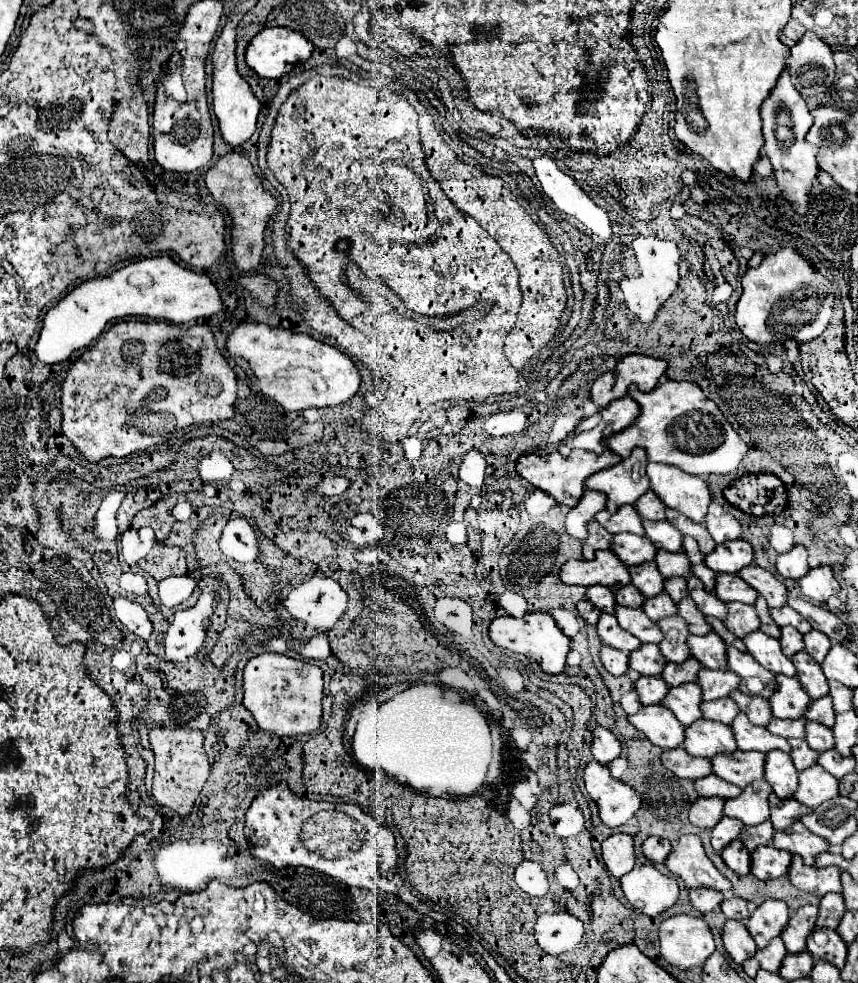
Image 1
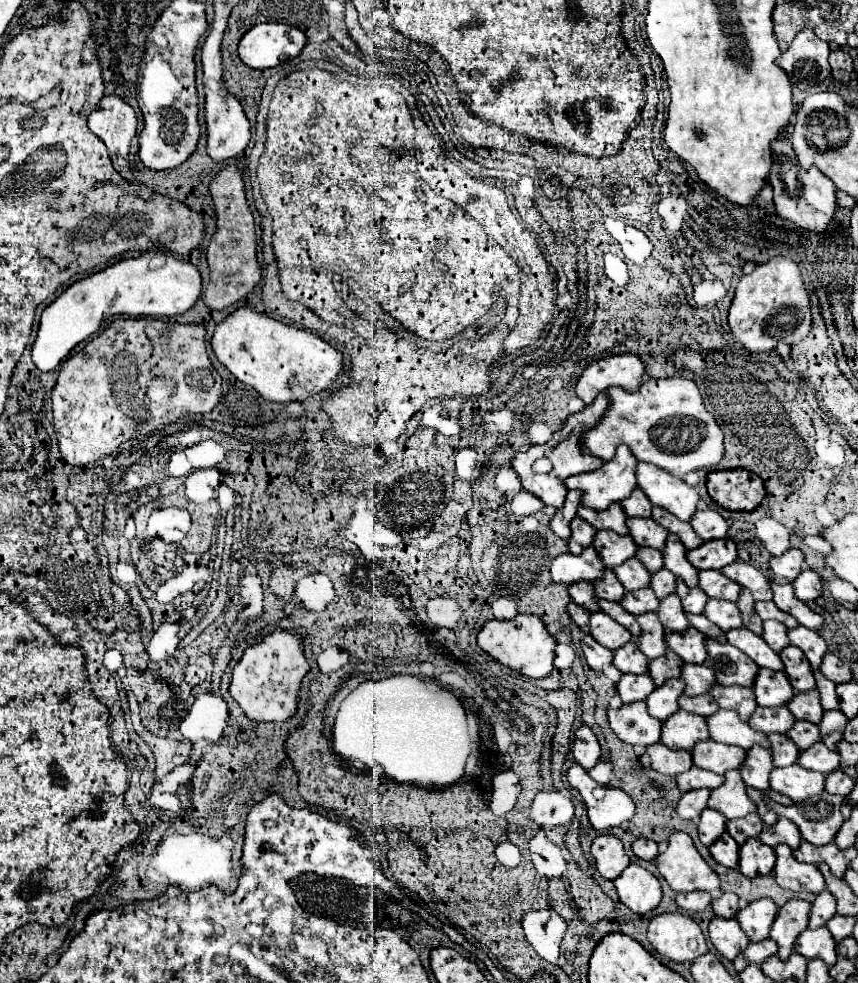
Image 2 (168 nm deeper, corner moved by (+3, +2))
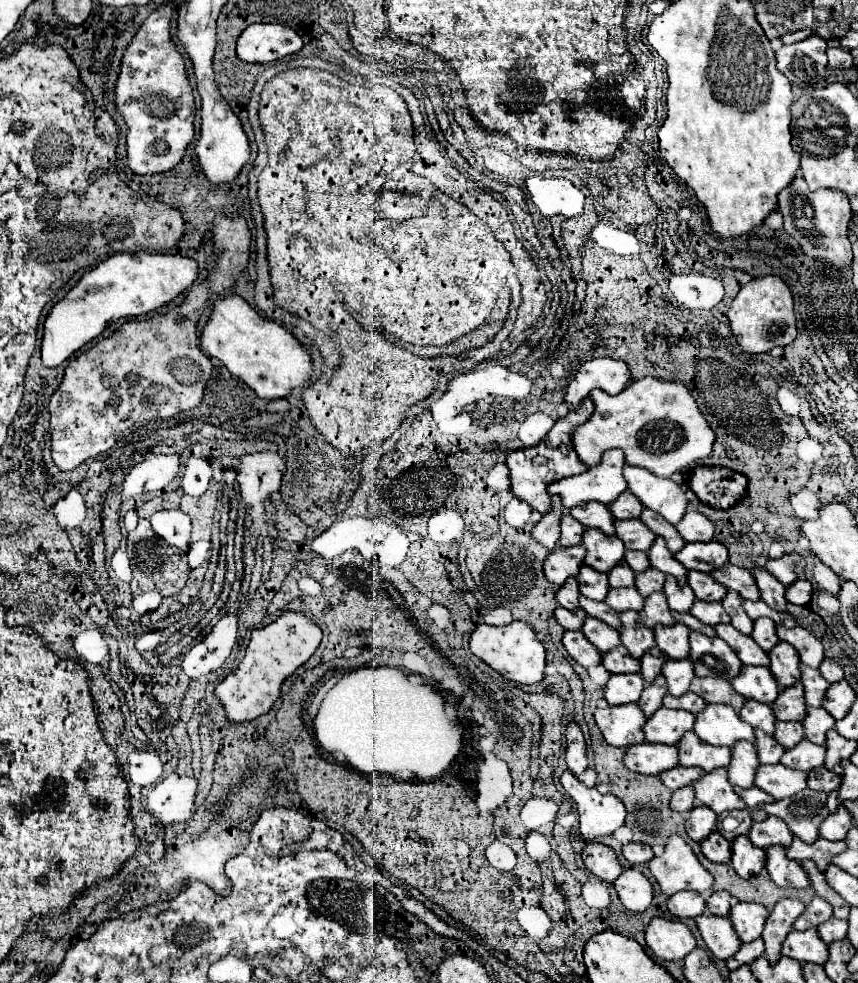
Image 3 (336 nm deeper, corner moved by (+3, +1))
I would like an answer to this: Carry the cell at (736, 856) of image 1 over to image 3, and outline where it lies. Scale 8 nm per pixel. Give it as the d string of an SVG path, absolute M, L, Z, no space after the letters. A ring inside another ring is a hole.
M712 832L708 838L704 838L700 842L700 848L702 854L712 862L728 862L732 856L730 842L724 836L720 836L720 832Z

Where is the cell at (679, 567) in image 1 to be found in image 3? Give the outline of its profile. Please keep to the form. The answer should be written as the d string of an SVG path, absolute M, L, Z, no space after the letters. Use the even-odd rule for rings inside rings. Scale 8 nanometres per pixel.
M626 550L624 552L624 560L626 564L634 570L634 572L644 572L650 564L648 564L648 554L640 552L640 550Z

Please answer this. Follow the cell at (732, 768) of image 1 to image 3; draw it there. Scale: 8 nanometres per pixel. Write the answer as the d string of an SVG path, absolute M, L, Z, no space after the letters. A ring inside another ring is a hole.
M692 730L680 738L676 748L680 766L700 766L706 772L710 772L712 768L726 768L728 760L732 758L730 748L704 744Z

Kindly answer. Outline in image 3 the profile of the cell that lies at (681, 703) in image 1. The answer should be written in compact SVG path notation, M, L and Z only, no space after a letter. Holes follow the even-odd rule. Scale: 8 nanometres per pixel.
M658 676L652 684L648 684L648 686L644 688L644 692L642 692L640 700L638 700L638 706L640 706L640 710L644 712L646 718L650 718L650 716L656 712L656 708L662 706L662 698L664 698L666 692L668 692L668 690L666 690L666 680L664 680L664 676Z

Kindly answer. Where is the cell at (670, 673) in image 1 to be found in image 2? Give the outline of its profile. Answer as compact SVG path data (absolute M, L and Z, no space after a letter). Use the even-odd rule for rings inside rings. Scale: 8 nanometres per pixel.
M666 651L664 657L660 659L652 659L648 665L648 675L654 679L654 683L660 687L664 685L668 679L676 679L680 677L684 661L674 653L674 651Z

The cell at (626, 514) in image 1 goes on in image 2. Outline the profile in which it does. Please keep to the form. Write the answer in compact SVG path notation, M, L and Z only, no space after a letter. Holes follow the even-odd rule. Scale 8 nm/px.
M612 503L604 511L592 511L590 507L580 507L578 517L586 519L596 529L610 529L610 531L614 531L618 535L628 535L626 515L624 515L620 503Z

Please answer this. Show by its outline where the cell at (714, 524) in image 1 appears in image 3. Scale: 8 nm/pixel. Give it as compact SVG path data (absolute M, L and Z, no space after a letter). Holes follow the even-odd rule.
M686 512L676 530L686 542L710 542L714 536L714 524L700 512Z

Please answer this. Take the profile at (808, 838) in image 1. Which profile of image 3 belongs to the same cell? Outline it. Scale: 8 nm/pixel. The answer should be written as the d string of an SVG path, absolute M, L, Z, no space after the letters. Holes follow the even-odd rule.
M768 816L764 822L754 822L748 838L754 846L758 848L768 848L774 844L780 844L784 848L788 848L788 844L792 844L792 832L788 832L788 826L782 820L776 820L776 816Z

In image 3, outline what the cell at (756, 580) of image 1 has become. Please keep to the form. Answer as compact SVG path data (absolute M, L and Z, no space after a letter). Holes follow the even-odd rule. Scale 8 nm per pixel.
M724 564L722 568L712 570L712 578L726 586L728 590L738 592L744 600L760 600L760 590L756 588L756 582L752 580L750 572L732 564Z

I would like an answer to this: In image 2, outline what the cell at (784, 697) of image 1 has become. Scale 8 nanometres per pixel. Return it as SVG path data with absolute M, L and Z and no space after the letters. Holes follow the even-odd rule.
M762 669L756 677L754 693L760 707L782 707L790 703L790 699L796 695L796 689L790 687L784 671Z

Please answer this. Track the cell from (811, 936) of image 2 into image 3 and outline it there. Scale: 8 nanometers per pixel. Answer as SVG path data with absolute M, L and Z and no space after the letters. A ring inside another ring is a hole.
M816 928L804 932L790 932L782 944L782 956L794 958L798 962L824 964L828 960L828 946L820 940Z

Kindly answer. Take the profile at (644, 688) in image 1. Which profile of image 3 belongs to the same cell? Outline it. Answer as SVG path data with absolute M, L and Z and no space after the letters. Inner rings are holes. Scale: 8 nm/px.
M618 674L606 682L604 700L610 706L638 702L642 690L644 690L644 680L640 680L640 674Z

